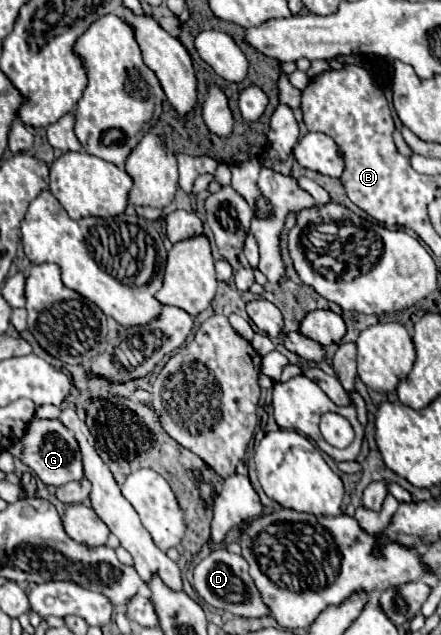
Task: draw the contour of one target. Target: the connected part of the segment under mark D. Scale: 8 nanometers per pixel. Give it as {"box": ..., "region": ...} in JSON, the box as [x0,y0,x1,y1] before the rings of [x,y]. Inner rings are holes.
{"box":[193,548,269,618],"region":[[[217,548],[213,550],[207,558],[203,558],[197,566],[195,566],[195,580],[193,586],[197,590],[197,594],[211,606],[231,612],[235,616],[243,616],[243,618],[263,618],[269,616],[267,604],[263,602],[255,582],[251,582],[249,570],[247,570],[247,560],[243,556],[231,554],[225,548]]]}

